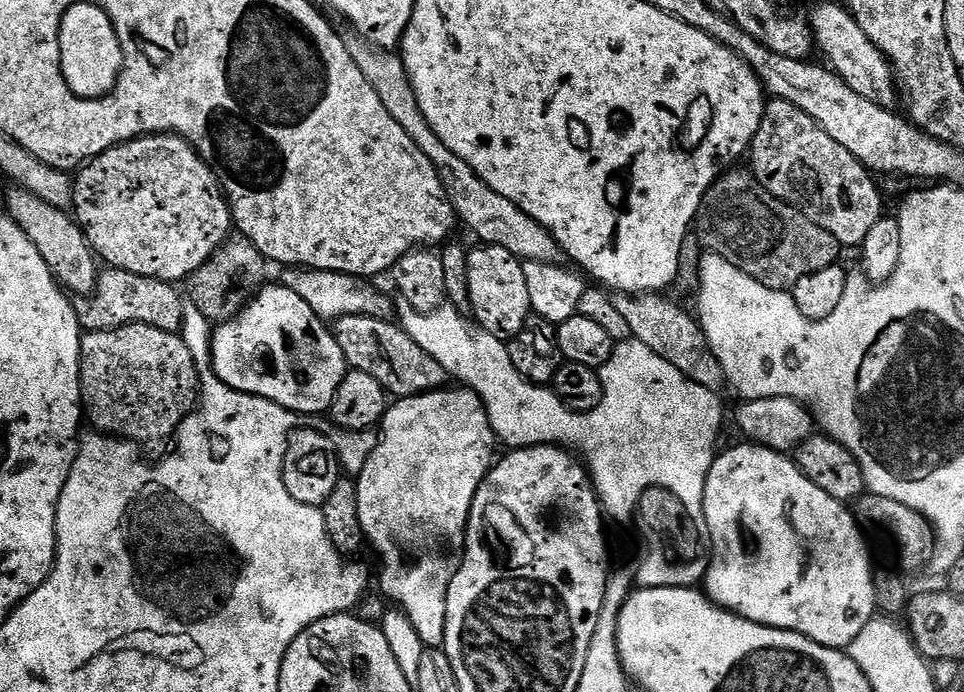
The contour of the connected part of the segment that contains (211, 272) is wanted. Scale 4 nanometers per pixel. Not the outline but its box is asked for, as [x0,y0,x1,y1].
[186,234,269,322]

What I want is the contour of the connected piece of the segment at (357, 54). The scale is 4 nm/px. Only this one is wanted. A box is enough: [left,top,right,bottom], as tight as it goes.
[347,38,562,264]

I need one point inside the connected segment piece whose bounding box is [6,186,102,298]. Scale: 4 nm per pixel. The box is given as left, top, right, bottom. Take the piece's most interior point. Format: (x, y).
(55, 234)

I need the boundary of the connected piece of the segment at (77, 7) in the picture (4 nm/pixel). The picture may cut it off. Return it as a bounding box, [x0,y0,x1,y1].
[60,2,123,100]

